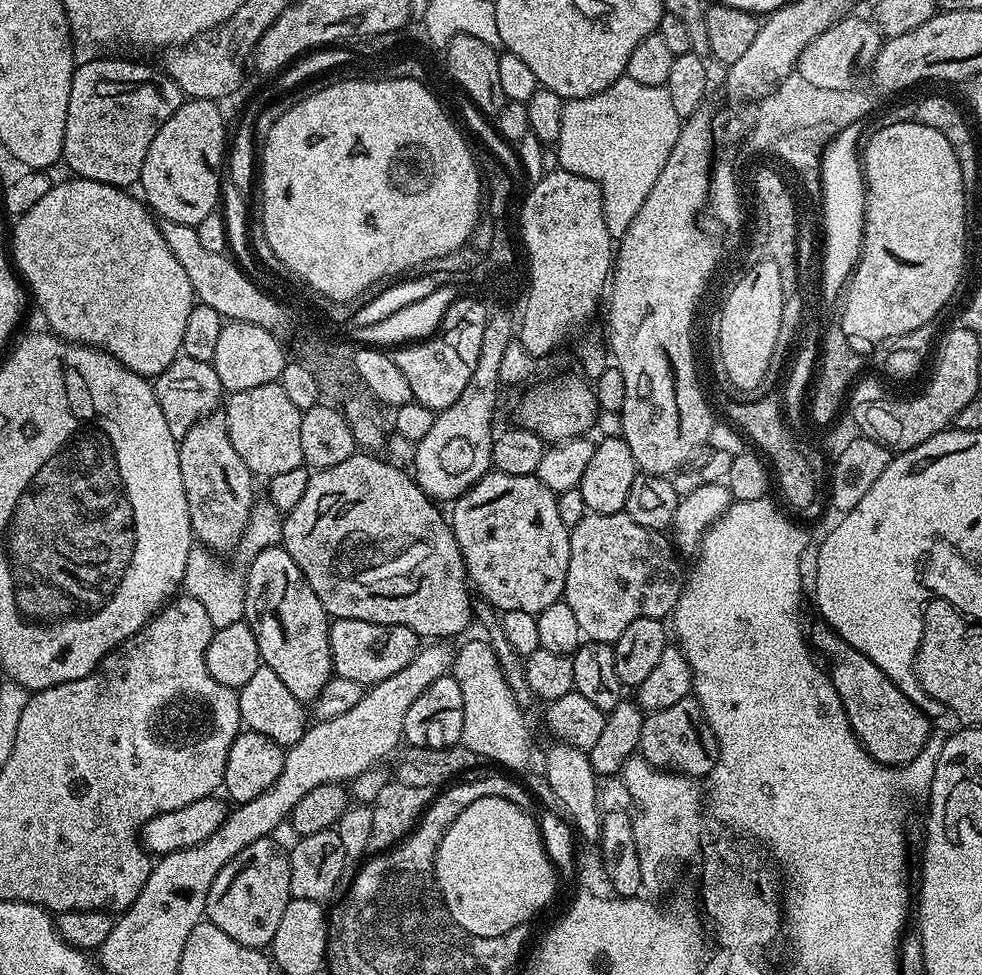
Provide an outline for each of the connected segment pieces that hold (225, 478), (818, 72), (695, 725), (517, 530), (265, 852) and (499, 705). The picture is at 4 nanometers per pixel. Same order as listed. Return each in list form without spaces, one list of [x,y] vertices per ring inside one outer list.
[[[217,410],[194,422],[194,426],[190,426],[190,434],[178,443],[178,466],[182,466],[182,486],[190,506],[193,537],[213,554],[225,554],[235,548],[237,551],[252,513],[254,477],[246,462],[242,462],[238,450],[234,450],[234,442],[230,442],[226,414]]]
[[[849,14],[837,24],[831,24],[806,50],[800,52],[800,61],[796,64],[796,72],[810,86],[821,87],[822,90],[847,89],[852,79],[859,72],[864,72],[877,63],[882,49],[882,33],[871,19],[863,20],[857,14]]]
[[[689,698],[674,702],[674,706],[666,706],[666,710],[645,715],[638,752],[655,768],[682,772],[693,778],[706,778],[718,762],[720,744],[700,703]]]
[[[489,470],[451,505],[452,533],[460,547],[471,587],[477,593],[480,591],[493,609],[501,613],[526,610],[526,614],[539,616],[542,610],[546,610],[546,606],[554,606],[554,602],[562,599],[570,566],[570,529],[558,514],[556,497],[557,493],[551,492],[535,476]]]
[[[265,838],[250,842],[246,850],[230,858],[230,862],[218,870],[218,878],[214,878],[214,886],[210,886],[206,902],[207,923],[218,926],[222,934],[230,934],[234,942],[247,948],[264,950],[271,945],[278,921],[292,899],[288,852],[274,841]]]
[[[470,640],[464,643],[460,650],[457,649],[453,657],[452,675],[461,687],[463,696],[463,734],[461,743],[472,752],[484,757],[485,760],[494,760],[510,768],[509,771],[524,769],[532,754],[532,742],[526,728],[526,722],[522,714],[523,709],[518,704],[516,696],[505,682],[497,655],[489,641]]]

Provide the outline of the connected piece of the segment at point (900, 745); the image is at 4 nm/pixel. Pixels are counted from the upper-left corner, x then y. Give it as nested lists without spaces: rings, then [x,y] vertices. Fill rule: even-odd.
[[[866,654],[854,656],[850,672],[850,698],[842,698],[846,718],[852,724],[852,732],[860,740],[860,745],[873,756],[879,764],[899,766],[909,764],[926,746],[928,737],[934,731],[933,721],[922,711]]]

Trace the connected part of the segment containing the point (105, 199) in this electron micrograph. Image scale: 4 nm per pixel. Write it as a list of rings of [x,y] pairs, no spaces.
[[[67,179],[61,184],[60,181],[53,183],[48,193],[39,200],[38,206],[34,206],[34,210],[15,221],[16,229],[12,232],[12,248],[10,247],[10,259],[15,271],[22,277],[31,299],[32,296],[36,299],[45,322],[49,324],[45,325],[55,335],[69,340],[71,344],[87,344],[90,348],[98,348],[101,352],[110,354],[122,366],[134,370],[134,374],[145,378],[158,377],[162,370],[166,370],[166,366],[170,366],[170,362],[174,362],[176,356],[181,355],[182,333],[186,331],[186,318],[190,318],[190,310],[194,303],[190,278],[186,278],[186,270],[182,270],[178,258],[170,254],[170,246],[166,246],[166,238],[162,238],[157,217],[139,199],[136,201],[131,196],[131,191],[93,180]]]

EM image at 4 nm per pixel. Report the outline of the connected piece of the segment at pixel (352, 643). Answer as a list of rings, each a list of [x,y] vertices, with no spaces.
[[[354,618],[333,619],[328,626],[328,641],[333,673],[361,686],[371,686],[390,678],[390,674],[398,674],[398,670],[410,666],[422,647],[421,637],[406,626],[362,622]]]

